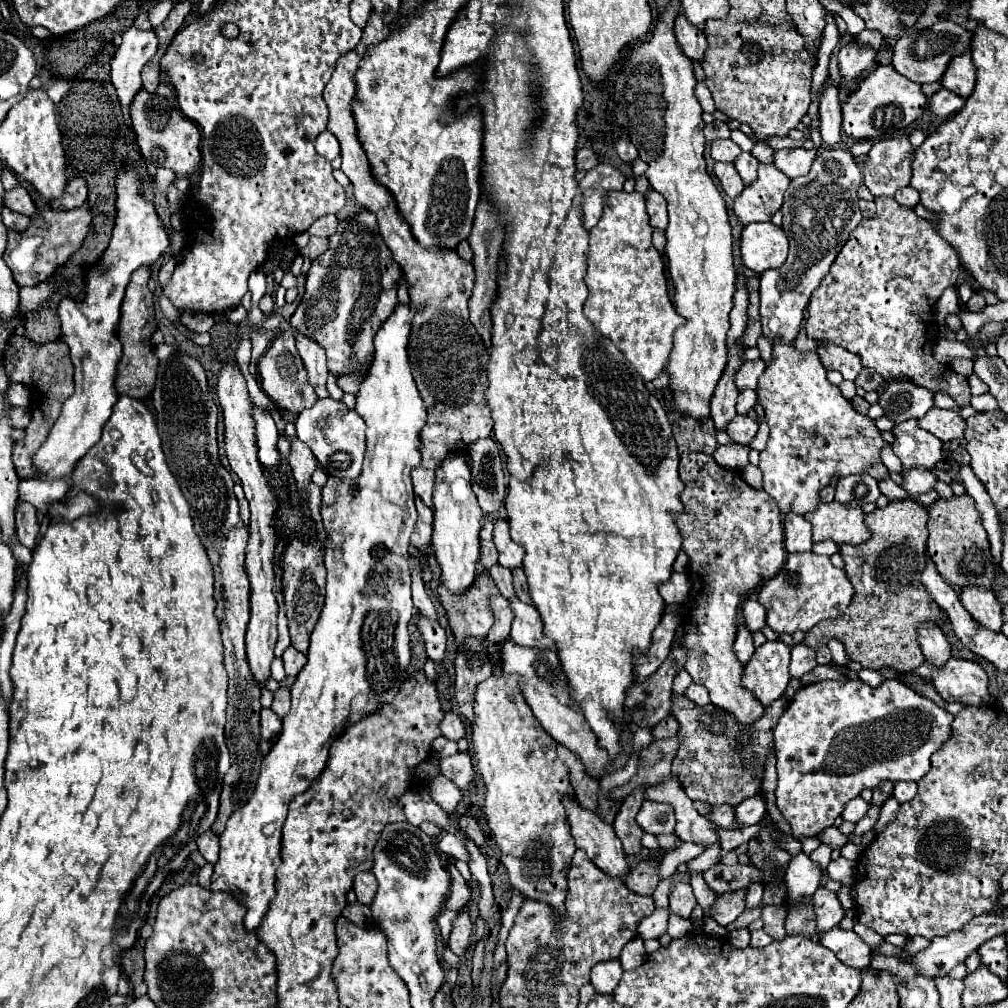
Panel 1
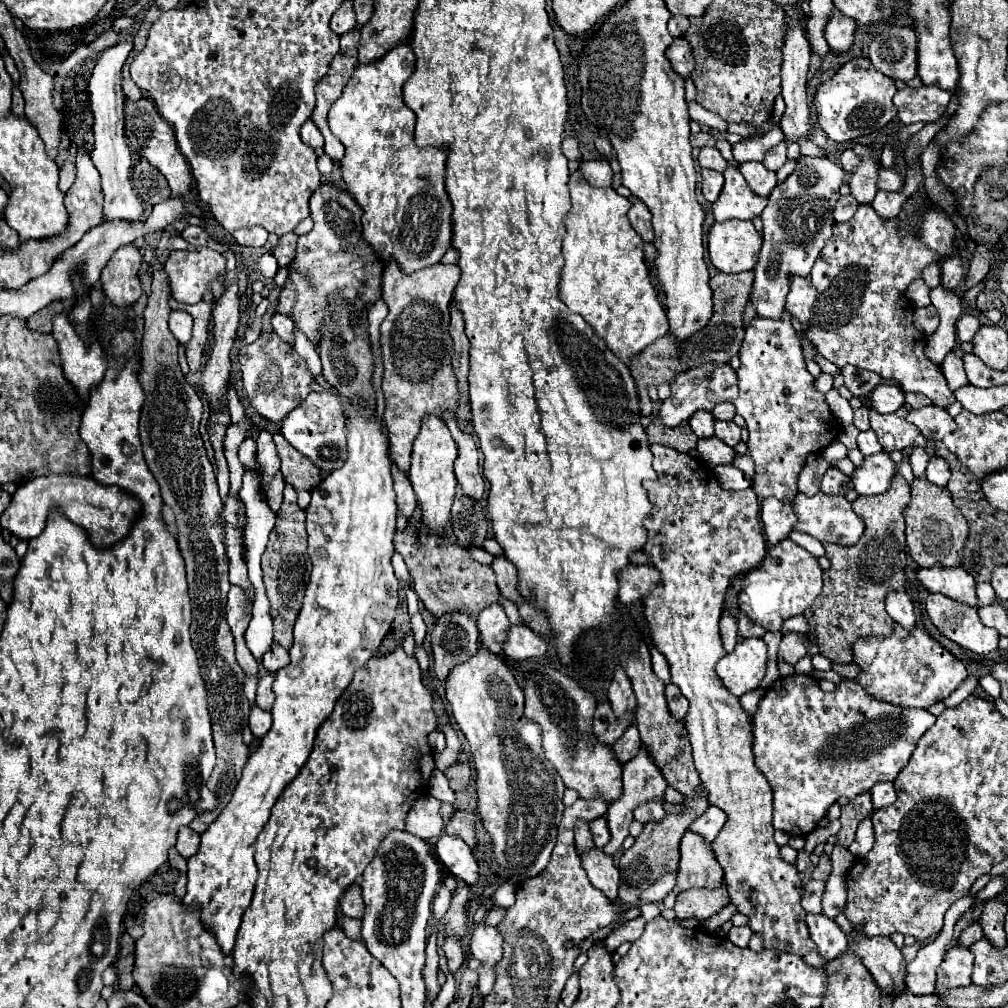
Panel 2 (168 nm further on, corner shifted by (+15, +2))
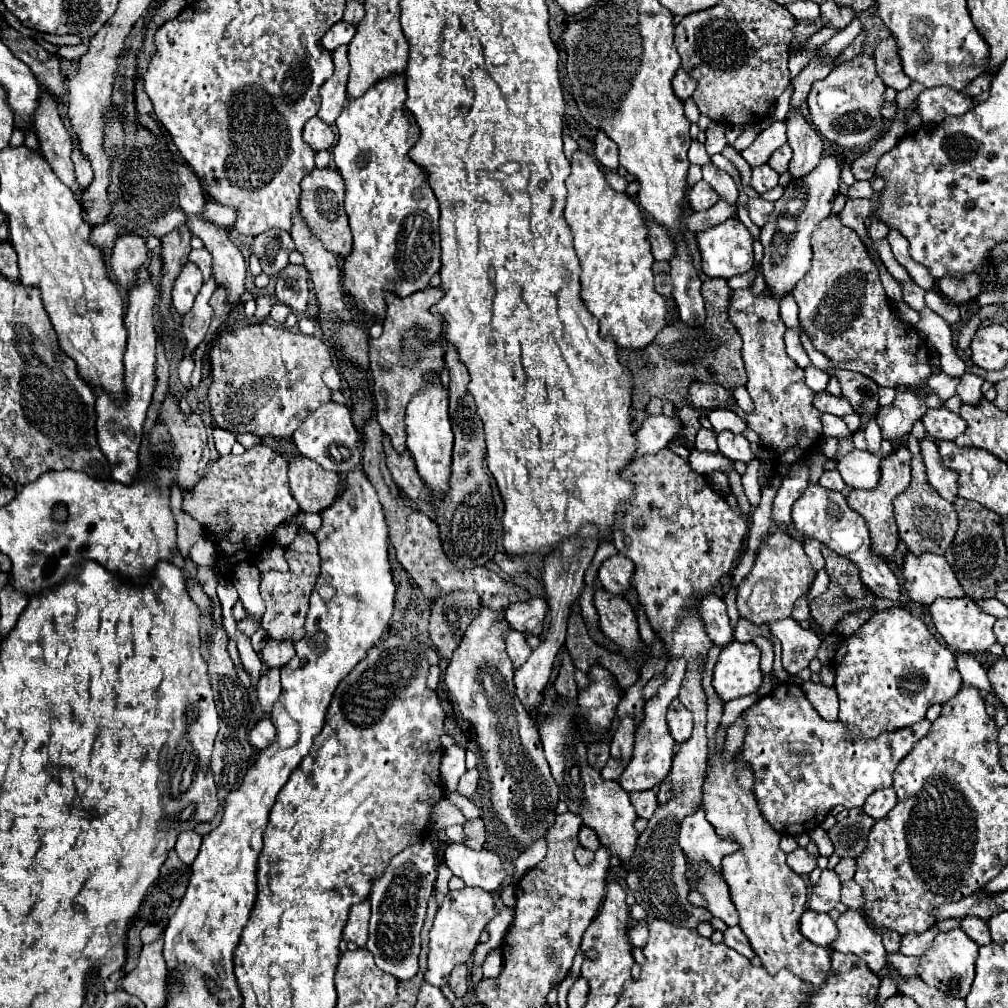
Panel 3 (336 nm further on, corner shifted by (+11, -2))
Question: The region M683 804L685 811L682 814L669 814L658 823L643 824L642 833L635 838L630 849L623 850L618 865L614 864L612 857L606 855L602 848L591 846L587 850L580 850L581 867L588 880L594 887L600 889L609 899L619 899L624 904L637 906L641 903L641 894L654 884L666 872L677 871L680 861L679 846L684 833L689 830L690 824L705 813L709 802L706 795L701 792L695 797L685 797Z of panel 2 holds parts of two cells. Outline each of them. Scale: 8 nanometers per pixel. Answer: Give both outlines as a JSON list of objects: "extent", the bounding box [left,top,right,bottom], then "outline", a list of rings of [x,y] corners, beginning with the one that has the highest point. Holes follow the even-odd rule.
[{"extent":[617,792,709,906],"outline":[[[701,792],[695,797],[685,797],[683,804],[685,811],[682,814],[669,814],[658,823],[643,824],[642,833],[635,838],[635,843],[630,849],[623,850],[617,868],[620,873],[618,899],[624,904],[637,906],[641,903],[641,894],[645,889],[654,884],[666,872],[677,871],[680,861],[679,846],[684,833],[689,830],[690,824],[705,813],[709,802],[706,795]]]},{"extent":[580,846,620,899],"outline":[[[591,846],[580,850],[581,867],[594,887],[600,889],[609,899],[618,899],[620,873],[612,857],[602,848]]]}]

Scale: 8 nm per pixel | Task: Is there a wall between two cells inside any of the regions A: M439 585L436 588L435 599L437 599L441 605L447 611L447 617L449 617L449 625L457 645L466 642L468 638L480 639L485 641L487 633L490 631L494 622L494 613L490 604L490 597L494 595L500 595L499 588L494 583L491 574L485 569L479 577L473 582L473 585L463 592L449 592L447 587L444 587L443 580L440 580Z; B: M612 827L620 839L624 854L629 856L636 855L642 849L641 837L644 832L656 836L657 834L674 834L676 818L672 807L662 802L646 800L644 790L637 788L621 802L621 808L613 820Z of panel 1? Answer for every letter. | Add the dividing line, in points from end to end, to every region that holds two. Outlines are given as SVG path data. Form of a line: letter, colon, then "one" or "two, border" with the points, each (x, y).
A: one
B: two, border (646, 800), (635, 815), (635, 821), (643, 832)

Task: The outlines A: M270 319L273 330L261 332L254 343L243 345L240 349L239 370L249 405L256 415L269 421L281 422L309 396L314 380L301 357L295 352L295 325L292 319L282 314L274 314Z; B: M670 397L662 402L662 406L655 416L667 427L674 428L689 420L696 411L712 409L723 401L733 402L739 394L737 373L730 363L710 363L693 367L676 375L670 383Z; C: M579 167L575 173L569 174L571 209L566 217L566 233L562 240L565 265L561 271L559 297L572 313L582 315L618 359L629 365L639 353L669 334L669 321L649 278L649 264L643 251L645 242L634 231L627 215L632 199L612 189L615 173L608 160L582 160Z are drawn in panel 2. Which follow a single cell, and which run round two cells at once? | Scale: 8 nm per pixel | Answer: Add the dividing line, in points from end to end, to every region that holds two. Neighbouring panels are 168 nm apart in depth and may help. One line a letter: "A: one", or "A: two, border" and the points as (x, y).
A: two, border (274, 330), (281, 340), (293, 346)
B: one
C: two, border (579, 170), (579, 173), (592, 186), (610, 186)

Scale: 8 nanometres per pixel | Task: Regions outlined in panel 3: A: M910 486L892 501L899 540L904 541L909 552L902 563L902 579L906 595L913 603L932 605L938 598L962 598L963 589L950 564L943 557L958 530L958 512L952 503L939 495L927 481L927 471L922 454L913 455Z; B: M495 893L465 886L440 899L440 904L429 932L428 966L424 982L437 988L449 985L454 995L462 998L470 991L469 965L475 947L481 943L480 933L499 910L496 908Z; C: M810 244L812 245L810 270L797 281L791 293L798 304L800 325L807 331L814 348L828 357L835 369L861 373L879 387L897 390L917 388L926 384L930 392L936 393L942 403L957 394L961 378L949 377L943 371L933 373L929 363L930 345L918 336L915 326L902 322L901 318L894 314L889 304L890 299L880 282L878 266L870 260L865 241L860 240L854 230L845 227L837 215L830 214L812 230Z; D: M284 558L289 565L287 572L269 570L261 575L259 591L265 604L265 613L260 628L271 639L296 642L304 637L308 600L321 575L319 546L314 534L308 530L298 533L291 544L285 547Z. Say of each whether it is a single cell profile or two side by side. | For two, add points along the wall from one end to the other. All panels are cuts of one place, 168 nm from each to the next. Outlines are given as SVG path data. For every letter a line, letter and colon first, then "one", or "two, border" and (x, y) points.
A: two, border (909, 552), (919, 554), (930, 550), (942, 556)
B: two, border (468, 965), (466, 963), (458, 964), (451, 971), (447, 984)
C: one
D: one

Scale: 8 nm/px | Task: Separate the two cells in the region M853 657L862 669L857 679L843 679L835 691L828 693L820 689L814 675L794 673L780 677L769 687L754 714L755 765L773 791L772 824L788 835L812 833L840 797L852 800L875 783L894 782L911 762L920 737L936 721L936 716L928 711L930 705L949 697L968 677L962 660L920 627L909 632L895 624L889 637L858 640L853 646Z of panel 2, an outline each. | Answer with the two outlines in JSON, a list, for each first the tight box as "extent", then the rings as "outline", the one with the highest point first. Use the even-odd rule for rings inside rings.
[{"extent":[853,624,968,710],"outline":[[[895,624],[889,637],[858,640],[853,646],[853,657],[853,662],[862,669],[857,678],[860,685],[877,700],[900,707],[928,710],[930,705],[949,697],[968,677],[962,660],[920,627],[909,632]]]},{"extent":[752,673,936,836],"outline":[[[794,673],[789,677],[778,678],[777,681],[772,683],[760,701],[758,711],[754,714],[752,722],[754,736],[752,750],[754,752],[755,765],[756,768],[764,774],[773,791],[774,811],[772,824],[774,824],[775,829],[779,829],[791,836],[804,836],[812,833],[819,825],[820,820],[822,820],[824,816],[827,816],[828,809],[830,809],[840,797],[847,797],[852,800],[856,795],[859,795],[859,793],[864,793],[864,791],[872,789],[875,783],[894,782],[896,777],[903,772],[904,766],[908,765],[908,762],[911,762],[912,752],[916,749],[916,744],[918,744],[920,737],[922,737],[924,732],[936,721],[936,716],[929,713],[928,710],[916,707],[900,707],[900,705],[894,705],[887,701],[877,700],[864,689],[864,686],[860,685],[857,679],[843,679],[842,682],[836,686],[835,691],[831,693],[823,691],[818,685],[818,680],[814,675],[798,675],[798,673]]]}]

